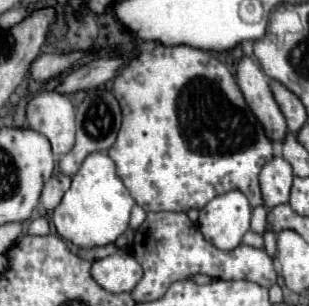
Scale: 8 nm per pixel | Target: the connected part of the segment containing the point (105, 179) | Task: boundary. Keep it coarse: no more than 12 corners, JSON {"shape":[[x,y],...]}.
{"shape":[[106,153],[84,159],[52,221],[80,249],[114,243],[134,199]]}

